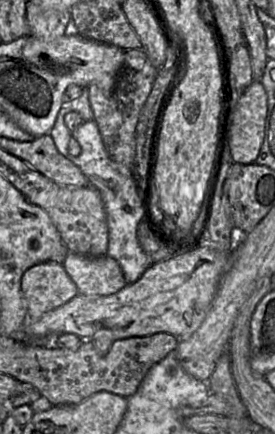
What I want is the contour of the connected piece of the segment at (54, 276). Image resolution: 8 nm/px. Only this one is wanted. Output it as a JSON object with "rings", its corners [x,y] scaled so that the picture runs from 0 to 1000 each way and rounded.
{"rings":[[[171,601],[98,620],[76,643],[98,696],[95,742],[127,742],[287,677],[284,664],[218,606]]]}

